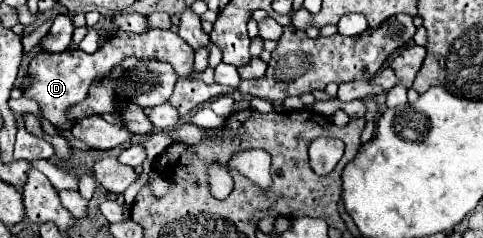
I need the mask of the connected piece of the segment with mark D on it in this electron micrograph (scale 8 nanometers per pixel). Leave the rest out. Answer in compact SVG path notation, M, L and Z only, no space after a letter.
M152 29L152 31L142 33L142 35L118 31L116 39L110 39L102 49L98 49L92 55L78 51L78 49L66 49L64 53L38 53L30 61L28 75L32 77L32 85L24 91L24 95L40 103L44 119L48 119L54 127L72 129L74 121L70 121L66 117L66 109L70 105L86 99L90 83L94 83L96 79L100 79L102 75L112 71L112 67L128 55L134 55L138 59L156 59L156 61L169 63L176 69L176 73L180 77L188 77L192 73L192 67L194 67L194 49L172 31Z

